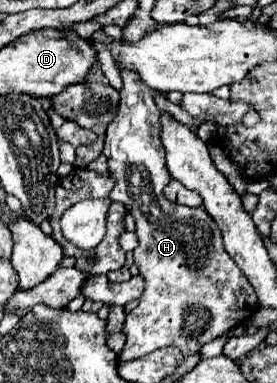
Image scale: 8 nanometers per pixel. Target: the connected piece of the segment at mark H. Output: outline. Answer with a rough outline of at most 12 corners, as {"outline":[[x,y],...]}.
{"outline":[[121,71],[103,155],[145,279],[119,359],[195,355],[259,301],[171,177],[155,91]]}

